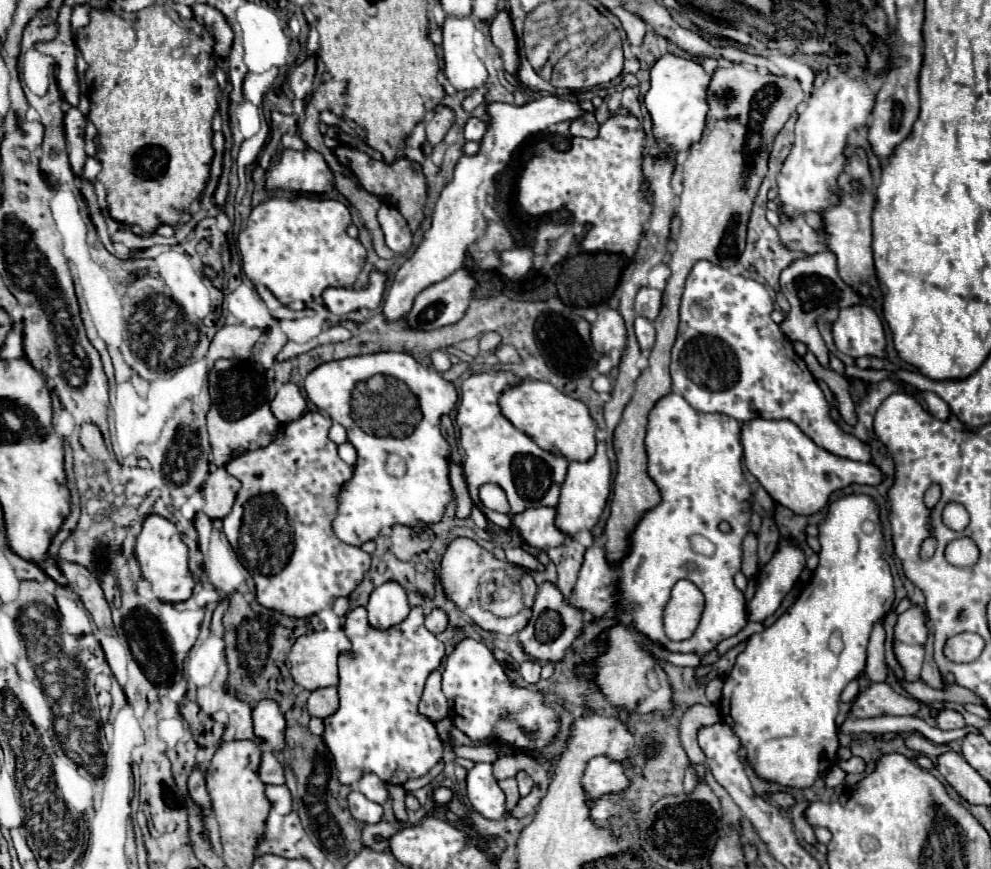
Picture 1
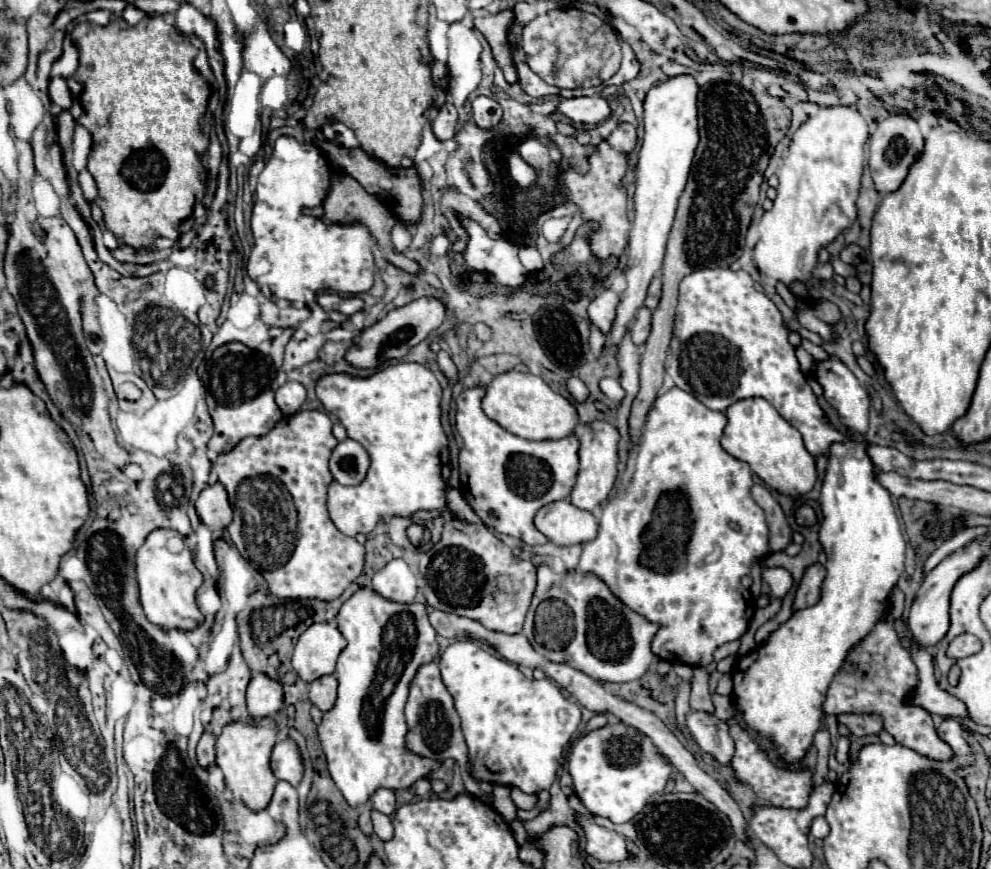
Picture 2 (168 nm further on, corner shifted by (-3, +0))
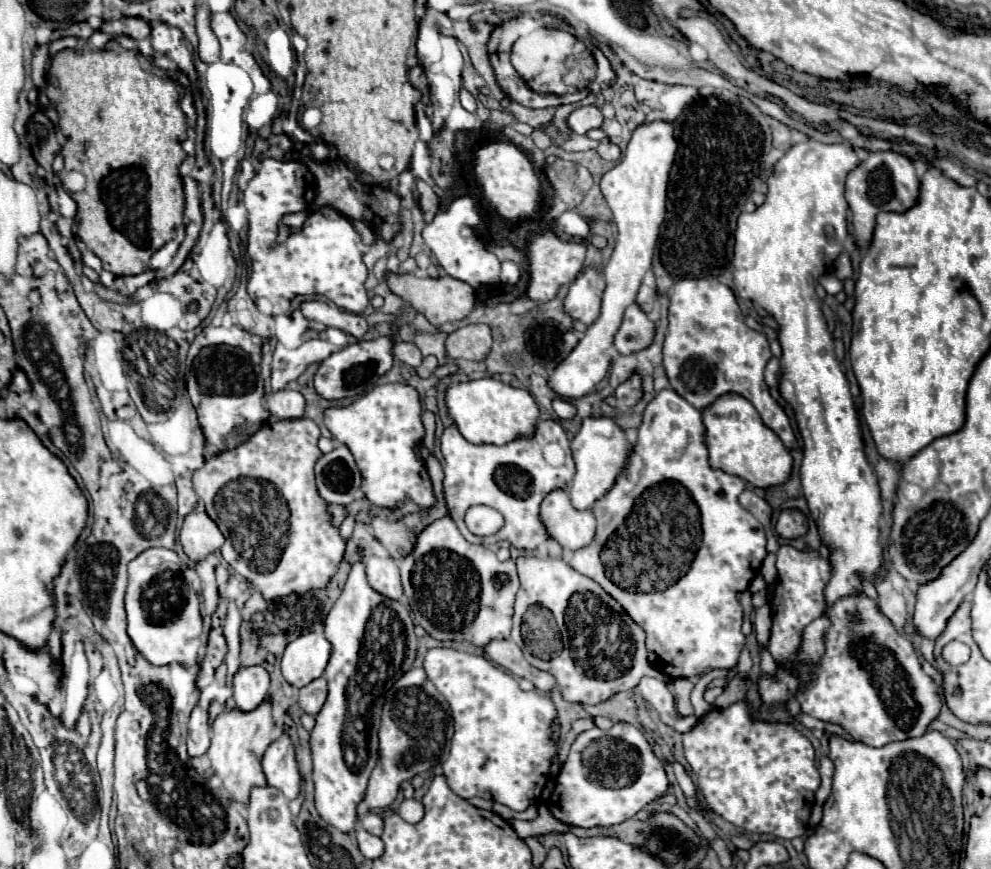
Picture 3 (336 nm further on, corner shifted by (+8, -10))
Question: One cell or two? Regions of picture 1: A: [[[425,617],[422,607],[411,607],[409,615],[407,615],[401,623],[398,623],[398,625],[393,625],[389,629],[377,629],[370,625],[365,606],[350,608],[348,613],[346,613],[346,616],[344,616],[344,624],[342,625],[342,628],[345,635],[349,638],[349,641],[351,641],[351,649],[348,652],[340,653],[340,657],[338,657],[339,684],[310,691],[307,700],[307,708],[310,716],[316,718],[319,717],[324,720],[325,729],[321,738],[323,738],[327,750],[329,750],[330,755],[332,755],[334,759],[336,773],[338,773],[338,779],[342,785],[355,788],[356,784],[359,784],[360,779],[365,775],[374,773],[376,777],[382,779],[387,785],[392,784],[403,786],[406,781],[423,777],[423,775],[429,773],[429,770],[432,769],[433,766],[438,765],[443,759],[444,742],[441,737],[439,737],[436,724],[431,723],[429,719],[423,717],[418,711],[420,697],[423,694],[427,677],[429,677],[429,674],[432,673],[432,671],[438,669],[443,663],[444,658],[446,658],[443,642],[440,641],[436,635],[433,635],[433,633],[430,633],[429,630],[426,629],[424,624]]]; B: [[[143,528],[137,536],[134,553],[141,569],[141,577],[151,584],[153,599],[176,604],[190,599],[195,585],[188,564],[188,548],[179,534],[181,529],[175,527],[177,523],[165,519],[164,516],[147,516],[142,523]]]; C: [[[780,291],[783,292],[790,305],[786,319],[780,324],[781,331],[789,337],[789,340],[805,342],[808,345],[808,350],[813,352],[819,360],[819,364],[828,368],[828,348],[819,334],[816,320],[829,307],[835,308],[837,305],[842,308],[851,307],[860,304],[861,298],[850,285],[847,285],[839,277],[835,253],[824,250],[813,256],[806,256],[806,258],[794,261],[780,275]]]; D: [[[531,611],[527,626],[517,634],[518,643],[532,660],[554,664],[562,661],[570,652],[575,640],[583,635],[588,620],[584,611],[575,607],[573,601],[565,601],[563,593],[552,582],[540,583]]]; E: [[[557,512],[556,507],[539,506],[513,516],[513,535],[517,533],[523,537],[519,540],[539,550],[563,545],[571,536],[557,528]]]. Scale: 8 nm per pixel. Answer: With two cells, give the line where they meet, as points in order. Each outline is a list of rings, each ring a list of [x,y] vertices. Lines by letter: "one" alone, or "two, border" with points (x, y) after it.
A: two, border (336, 686), (338, 706), (323, 719)
B: one
C: one
D: one
E: one

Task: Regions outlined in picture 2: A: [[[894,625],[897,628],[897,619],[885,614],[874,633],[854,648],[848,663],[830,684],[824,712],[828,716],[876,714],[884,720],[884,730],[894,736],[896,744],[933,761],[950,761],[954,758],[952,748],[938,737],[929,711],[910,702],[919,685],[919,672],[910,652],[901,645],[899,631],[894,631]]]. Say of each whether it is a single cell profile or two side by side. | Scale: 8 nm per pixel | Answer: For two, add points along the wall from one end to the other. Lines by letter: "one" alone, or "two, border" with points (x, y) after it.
A: one

